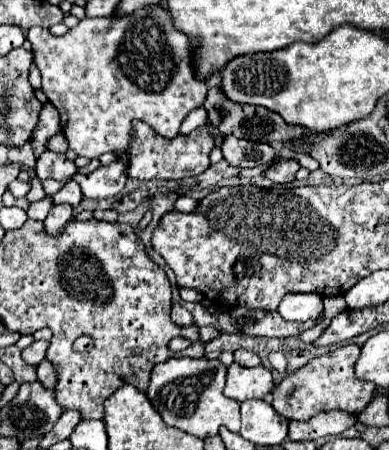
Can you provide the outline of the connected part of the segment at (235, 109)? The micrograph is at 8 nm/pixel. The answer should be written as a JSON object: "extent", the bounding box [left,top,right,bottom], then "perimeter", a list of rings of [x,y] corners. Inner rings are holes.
{"extent":[207,86,305,144],"perimeter":[[[213,86],[209,88],[207,94],[207,112],[209,112],[209,124],[213,128],[217,128],[223,136],[233,134],[251,142],[267,142],[267,144],[281,144],[281,142],[293,142],[299,140],[305,134],[303,126],[293,126],[287,124],[279,114],[263,108],[263,106],[251,106],[251,104],[237,104],[233,100],[229,100],[221,86]]]}

